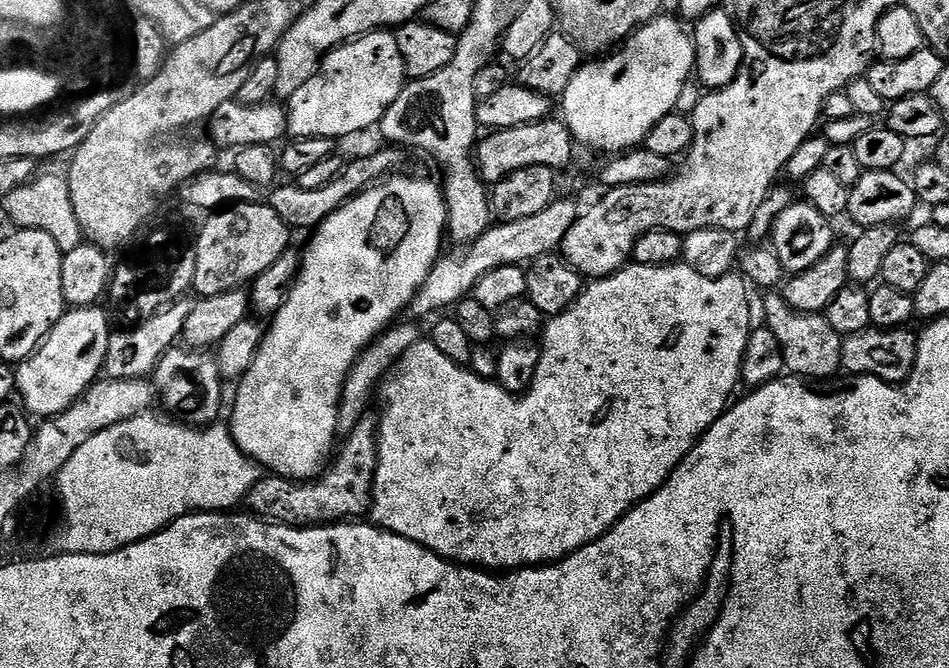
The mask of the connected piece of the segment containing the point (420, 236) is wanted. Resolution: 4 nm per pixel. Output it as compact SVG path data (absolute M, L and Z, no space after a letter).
M393 175L383 182L369 186L365 192L359 192L354 199L347 200L338 210L334 210L334 214L330 214L322 221L320 227L311 233L312 241L309 242L308 249L303 249L300 271L296 273L296 278L288 289L288 296L275 316L271 317L270 327L265 331L264 341L256 352L250 370L246 370L246 374L238 382L237 388L240 389L237 390L236 401L232 404L232 424L230 423L232 437L245 456L251 456L261 469L267 470L273 476L282 476L293 482L311 482L325 471L330 460L330 453L337 443L336 432L338 433L340 428L340 399L349 370L352 369L357 358L364 353L364 349L373 341L379 340L392 327L399 317L396 315L403 308L405 311L411 305L412 299L416 297L416 291L420 289L422 282L426 282L426 278L432 273L432 268L442 255L440 247L443 246L444 240L446 241L448 207L444 205L441 185L431 184L428 180L419 180L416 176L400 175Z

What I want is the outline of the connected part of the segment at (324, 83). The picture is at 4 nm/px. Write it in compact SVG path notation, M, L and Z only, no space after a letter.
M374 31L349 40L324 57L314 78L310 78L310 82L306 82L302 90L287 97L287 135L297 140L326 138L336 142L339 141L339 136L352 136L355 132L366 131L367 128L375 129L384 116L384 111L394 102L394 98L402 94L405 83L402 54L398 54L398 42L391 31Z

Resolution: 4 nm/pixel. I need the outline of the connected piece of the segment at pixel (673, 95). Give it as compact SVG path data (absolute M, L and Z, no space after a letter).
M675 15L672 16L657 16L649 24L637 28L619 50L581 63L562 97L562 123L568 127L568 133L577 145L585 144L596 152L608 152L604 154L627 152L630 148L641 147L647 141L650 130L654 130L662 118L676 112L678 94L682 94L682 86L686 86L694 76L696 46L689 29Z

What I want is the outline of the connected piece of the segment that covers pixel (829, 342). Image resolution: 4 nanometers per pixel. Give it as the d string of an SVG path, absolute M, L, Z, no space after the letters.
M768 294L764 300L763 323L778 338L778 346L782 346L784 367L793 377L803 378L808 382L824 382L827 376L841 371L840 355L844 340L830 326L830 322L822 314L795 312L784 301L783 295Z

